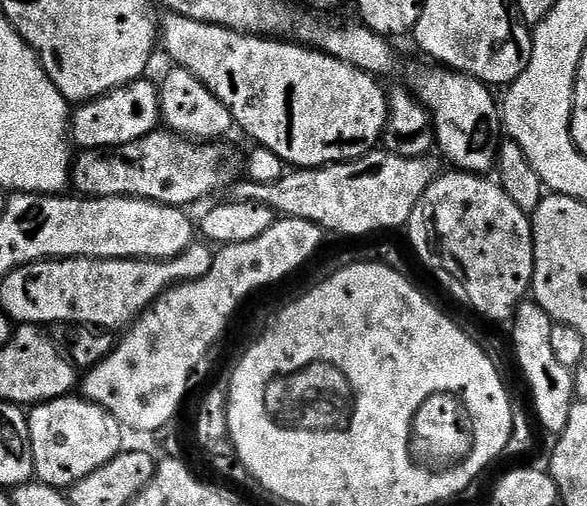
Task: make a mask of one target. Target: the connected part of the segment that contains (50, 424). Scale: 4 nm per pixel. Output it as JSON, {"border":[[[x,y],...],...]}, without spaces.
{"border":[[[75,393],[32,406],[27,416],[27,424],[29,425],[29,441],[33,449],[34,478],[47,487],[70,489],[81,477],[88,476],[113,457],[117,457],[125,447],[123,443],[125,428],[117,421],[117,417],[113,417],[101,405],[92,403],[90,399]]]}

